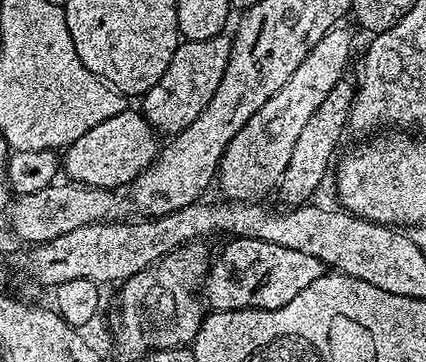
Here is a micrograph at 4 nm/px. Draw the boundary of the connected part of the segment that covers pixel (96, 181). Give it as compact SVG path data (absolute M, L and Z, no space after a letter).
M128 107L121 115L97 123L93 131L85 131L81 139L74 141L61 153L61 169L66 180L76 185L88 185L90 189L109 189L130 186L155 161L161 148L160 134L146 121L142 112Z

